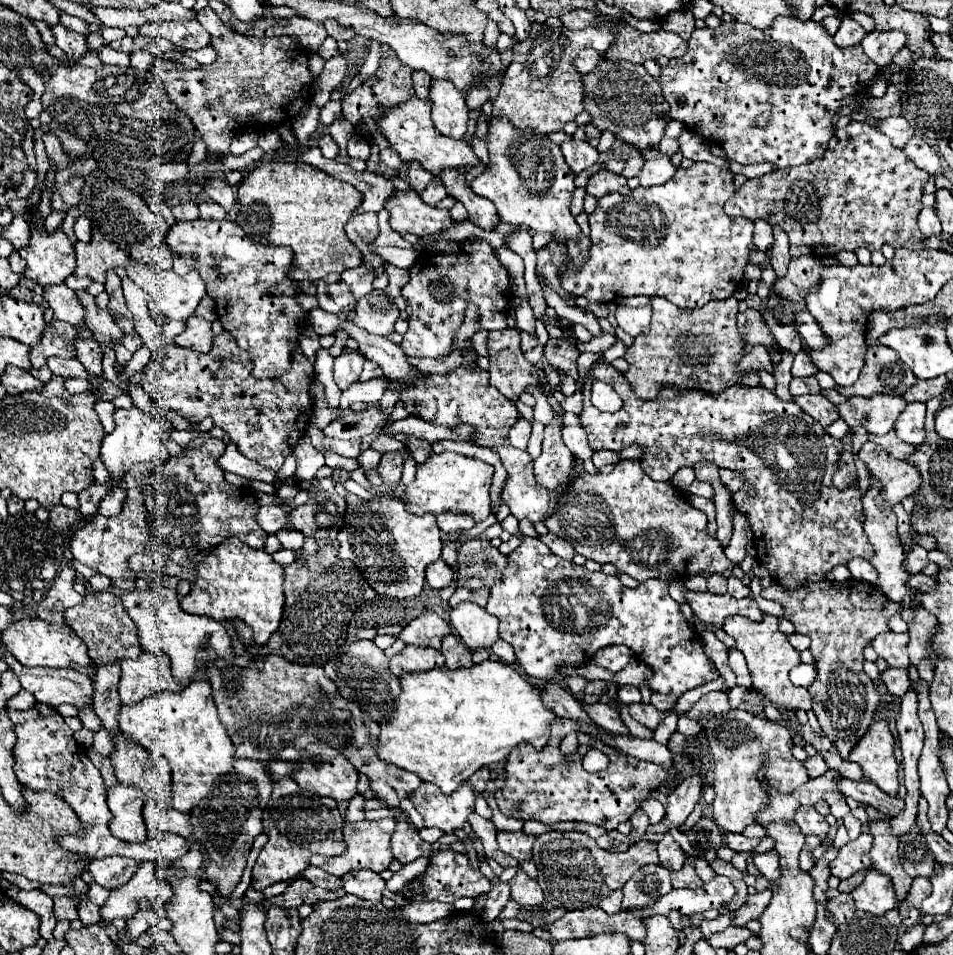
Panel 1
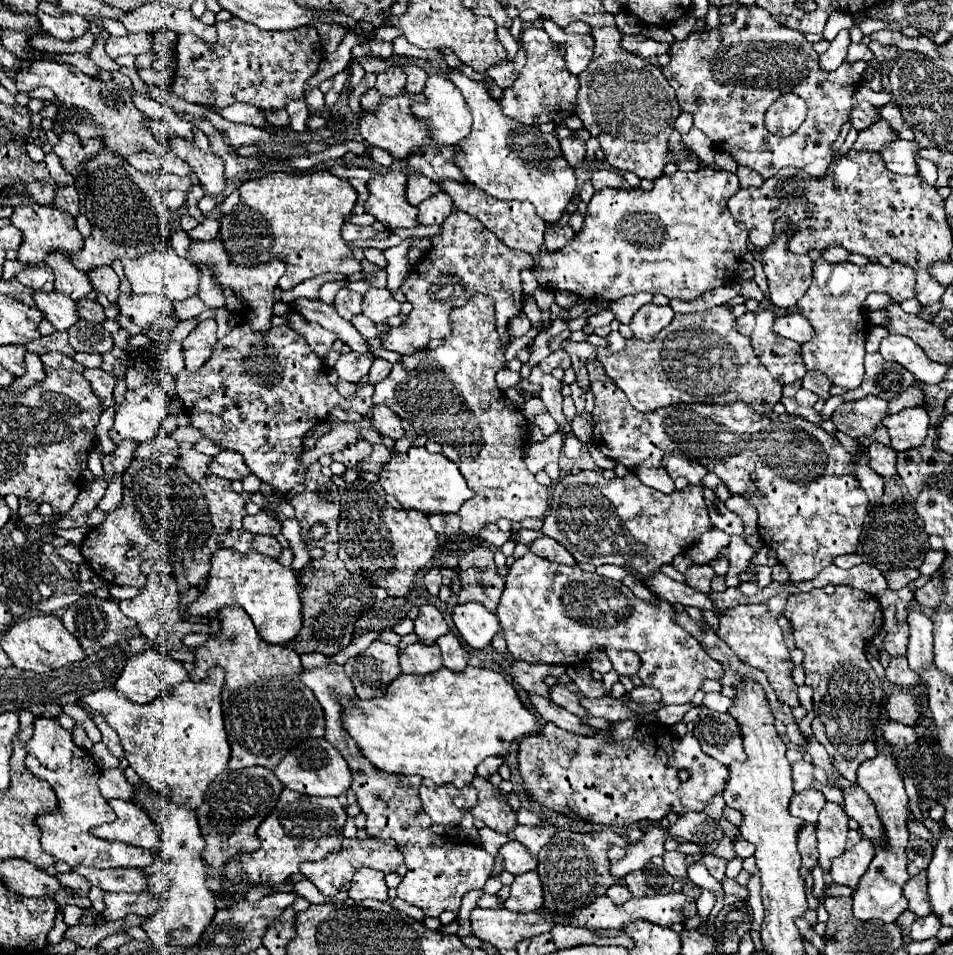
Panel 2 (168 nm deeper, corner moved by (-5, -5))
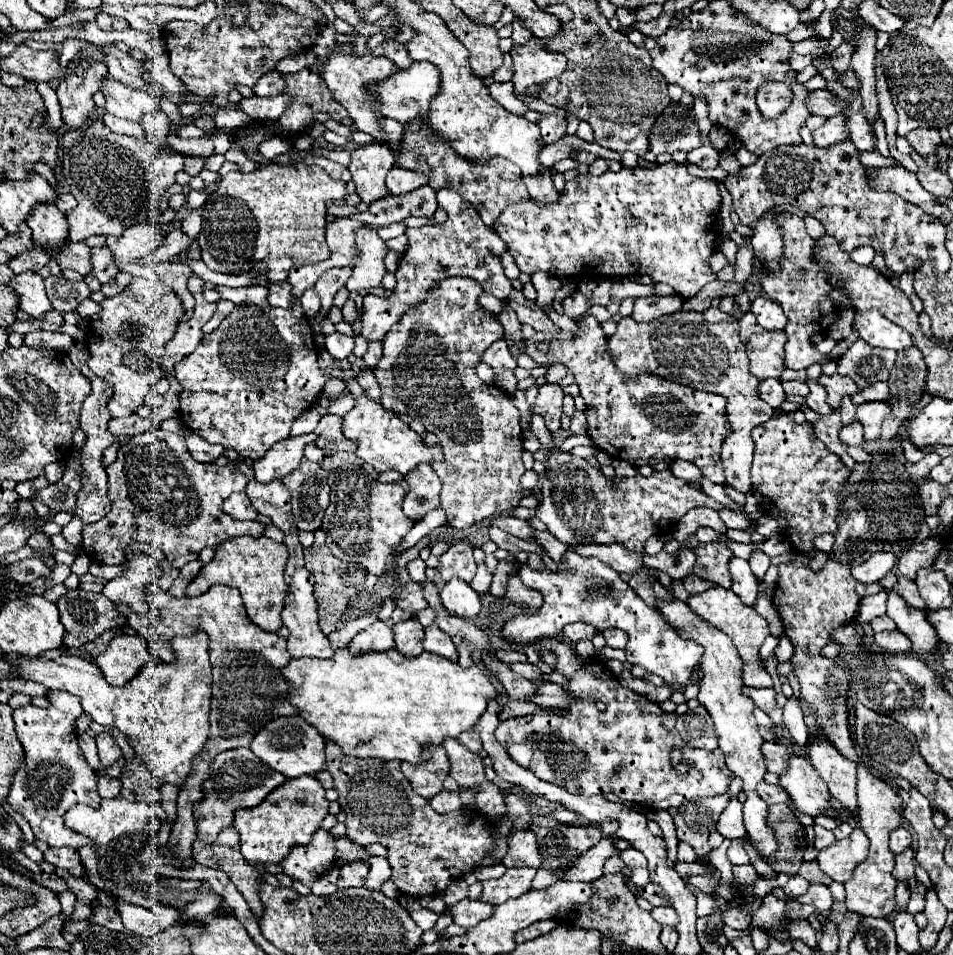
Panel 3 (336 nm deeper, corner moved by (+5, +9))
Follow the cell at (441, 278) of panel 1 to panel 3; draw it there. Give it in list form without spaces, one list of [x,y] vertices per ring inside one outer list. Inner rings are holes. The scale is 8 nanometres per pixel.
[[[439,190],[437,192],[439,206],[447,212],[445,224],[439,226],[421,226],[421,228],[407,228],[409,248],[401,256],[399,268],[395,272],[397,286],[393,290],[391,298],[377,298],[367,296],[363,298],[363,330],[361,334],[367,340],[383,340],[391,326],[395,326],[401,316],[409,310],[425,302],[427,294],[433,290],[435,284],[441,280],[461,274],[477,280],[487,294],[493,294],[499,300],[507,300],[509,292],[513,290],[511,280],[503,272],[501,254],[505,254],[509,248],[501,238],[497,238],[495,230],[489,230],[483,226],[477,210],[463,202],[463,198],[453,190]]]

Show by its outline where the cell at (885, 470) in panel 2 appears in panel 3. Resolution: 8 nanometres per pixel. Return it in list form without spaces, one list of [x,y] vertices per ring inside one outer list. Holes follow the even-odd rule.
[[[853,422],[849,426],[845,426],[841,430],[841,438],[845,438],[845,444],[849,446],[863,446],[865,444],[865,438],[863,438],[863,426],[861,422]]]

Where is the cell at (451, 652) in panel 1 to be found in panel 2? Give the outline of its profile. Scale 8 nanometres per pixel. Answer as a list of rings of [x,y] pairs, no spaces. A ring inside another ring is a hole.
[[[453,632],[441,636],[441,638],[437,640],[437,644],[439,644],[439,648],[441,648],[443,666],[445,666],[445,668],[449,668],[449,670],[453,670],[453,672],[461,672],[461,670],[467,668],[467,660],[469,660],[471,654],[467,652],[467,648],[461,644],[461,640],[459,640]]]

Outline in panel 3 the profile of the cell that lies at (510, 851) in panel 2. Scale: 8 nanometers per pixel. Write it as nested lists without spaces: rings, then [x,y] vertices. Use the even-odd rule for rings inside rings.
[[[513,830],[507,838],[507,854],[503,856],[503,864],[507,868],[533,866],[539,868],[541,854],[537,848],[535,834],[531,830]]]

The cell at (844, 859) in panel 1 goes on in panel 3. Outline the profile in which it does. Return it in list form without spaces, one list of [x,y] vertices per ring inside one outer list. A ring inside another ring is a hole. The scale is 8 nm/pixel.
[[[855,828],[847,838],[835,840],[829,848],[817,856],[819,868],[835,882],[847,882],[859,862],[867,858],[867,836],[861,828]]]

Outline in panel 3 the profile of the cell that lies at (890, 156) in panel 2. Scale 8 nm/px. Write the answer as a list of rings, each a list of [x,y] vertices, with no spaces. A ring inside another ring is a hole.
[[[847,110],[845,116],[849,118],[849,140],[861,152],[875,152],[875,136],[873,136],[871,124],[865,120],[865,116],[855,114],[851,110]]]

